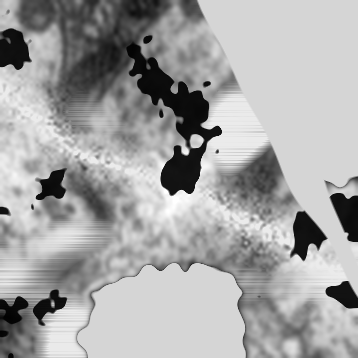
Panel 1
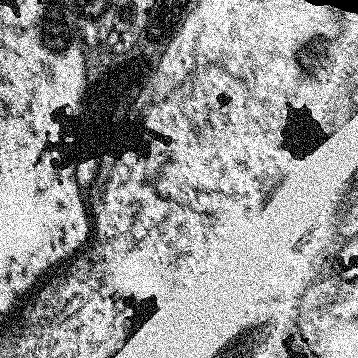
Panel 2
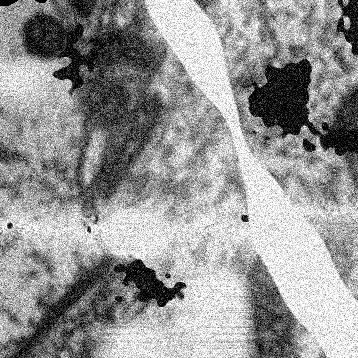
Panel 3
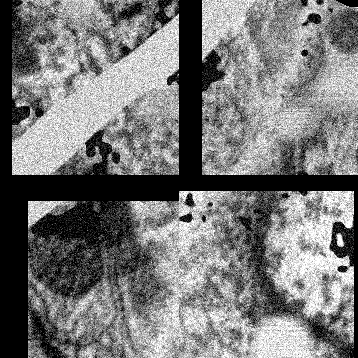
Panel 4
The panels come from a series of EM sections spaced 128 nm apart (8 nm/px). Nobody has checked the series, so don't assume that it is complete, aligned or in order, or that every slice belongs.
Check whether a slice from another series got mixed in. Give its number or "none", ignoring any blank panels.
none

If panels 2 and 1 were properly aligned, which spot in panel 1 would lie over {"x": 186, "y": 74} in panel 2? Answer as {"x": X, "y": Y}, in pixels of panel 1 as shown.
{"x": 160, "y": 54}

